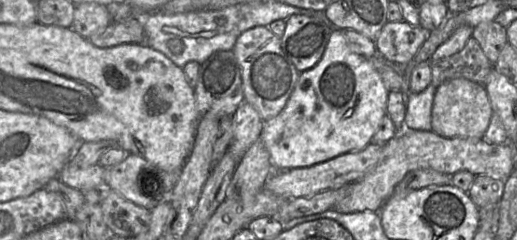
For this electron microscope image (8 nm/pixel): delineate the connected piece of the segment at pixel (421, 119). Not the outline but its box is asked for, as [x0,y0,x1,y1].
[404,84,437,131]

